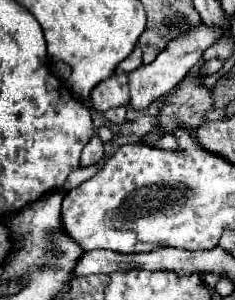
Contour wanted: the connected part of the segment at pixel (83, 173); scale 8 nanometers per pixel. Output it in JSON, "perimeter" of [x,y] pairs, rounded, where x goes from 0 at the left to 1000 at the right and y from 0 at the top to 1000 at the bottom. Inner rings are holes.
{"perimeter":[[[447,520],[430,540],[413,540],[404,553],[370,553],[370,560],[328,560],[319,573],[302,573],[302,587],[285,593],[285,607],[277,607],[277,633],[302,633],[302,627],[319,627],[319,620],[336,620],[353,600],[370,600],[370,593],[387,593],[404,573],[421,573],[413,560],[421,553],[438,553],[447,547],[447,533],[455,533],[464,520]]]}

